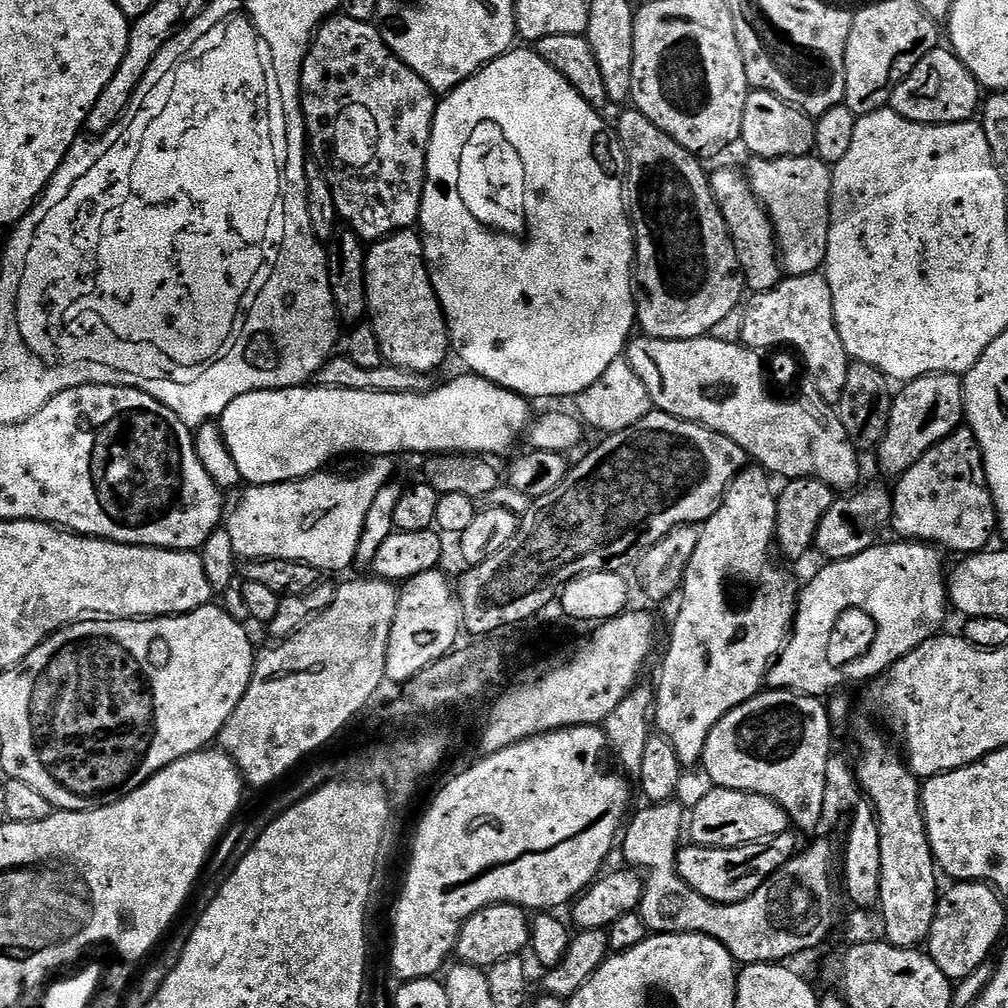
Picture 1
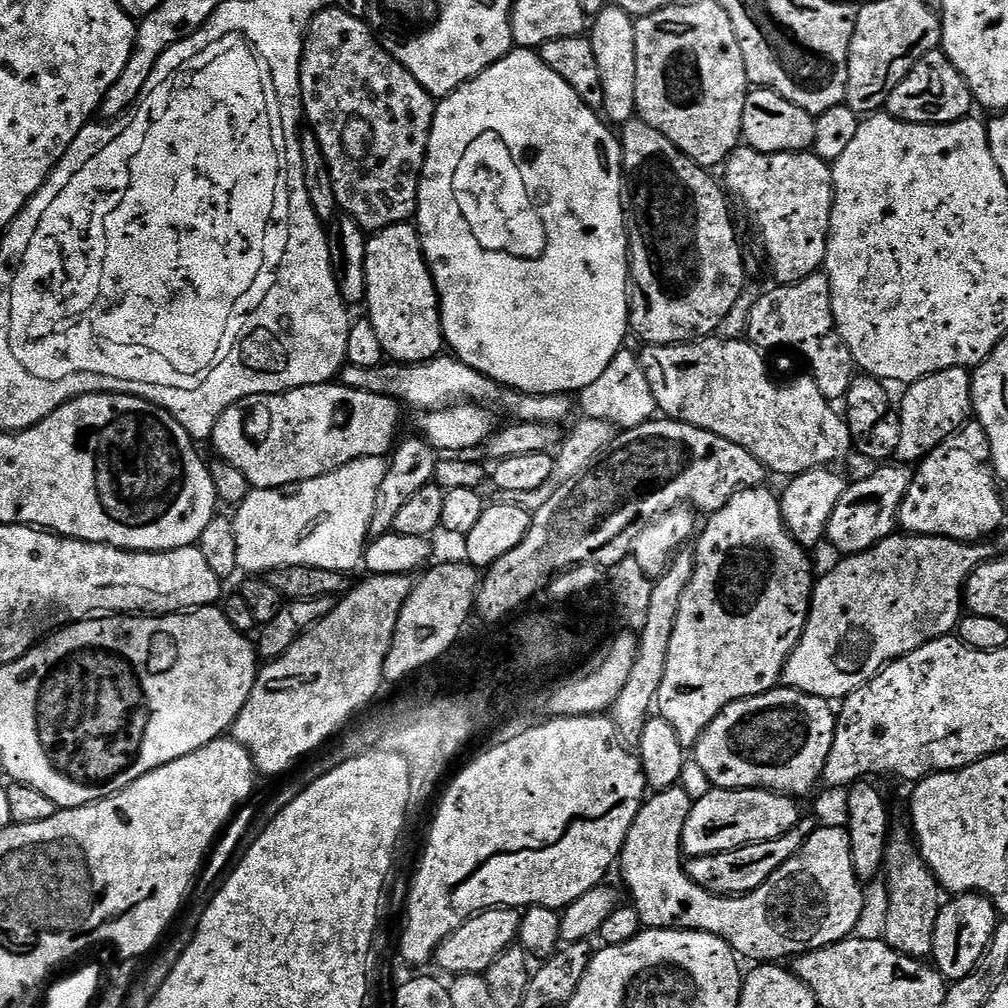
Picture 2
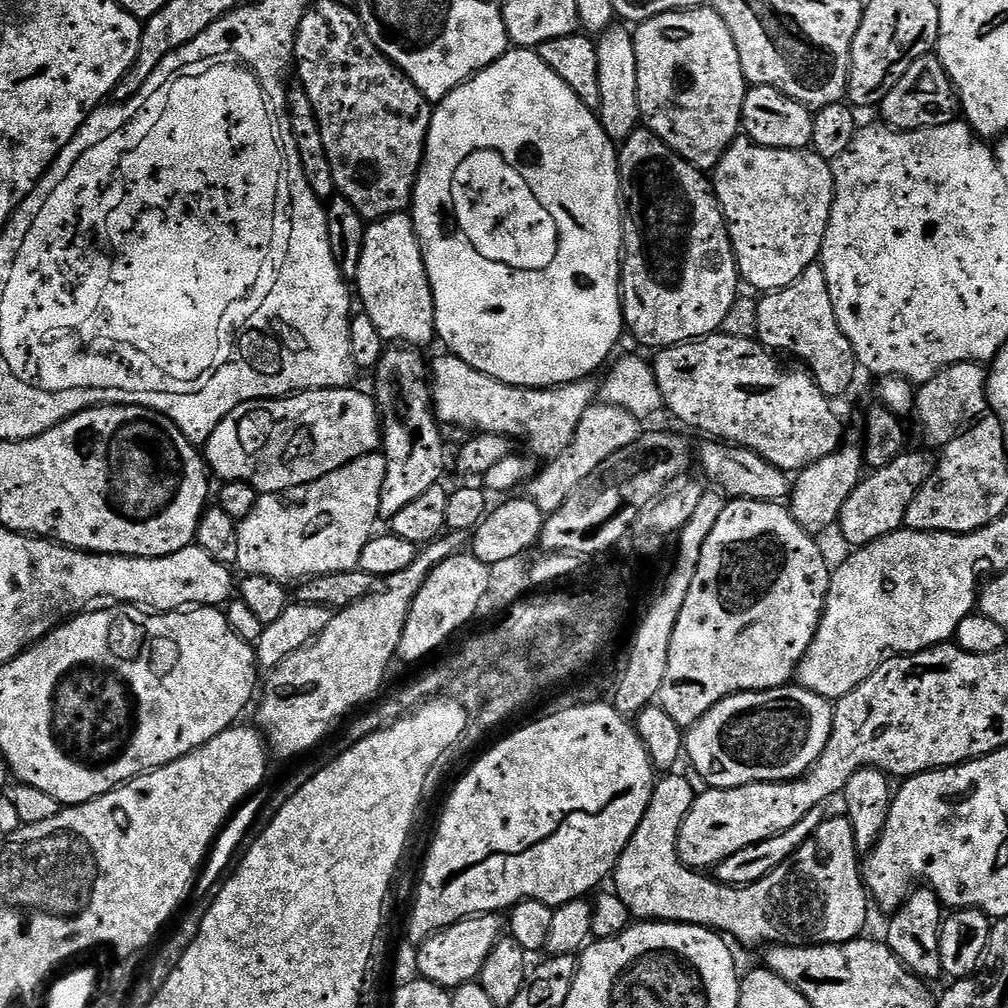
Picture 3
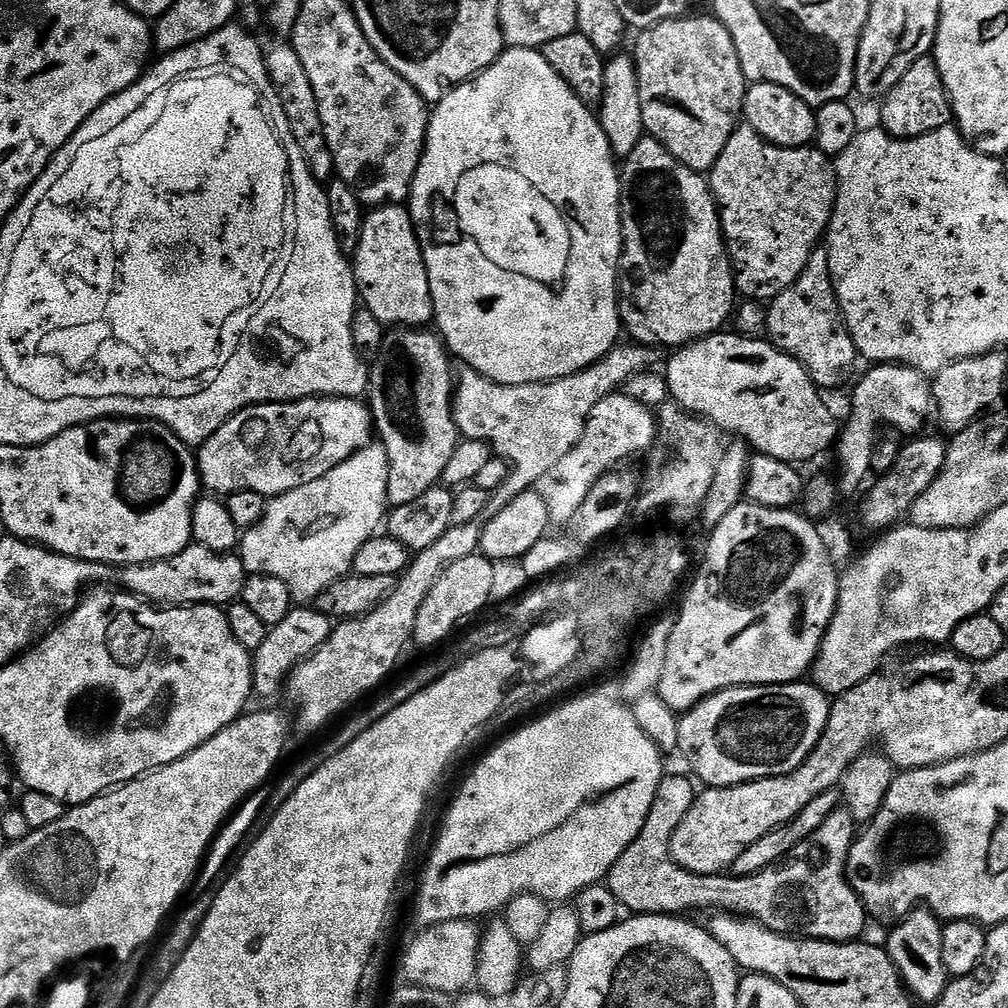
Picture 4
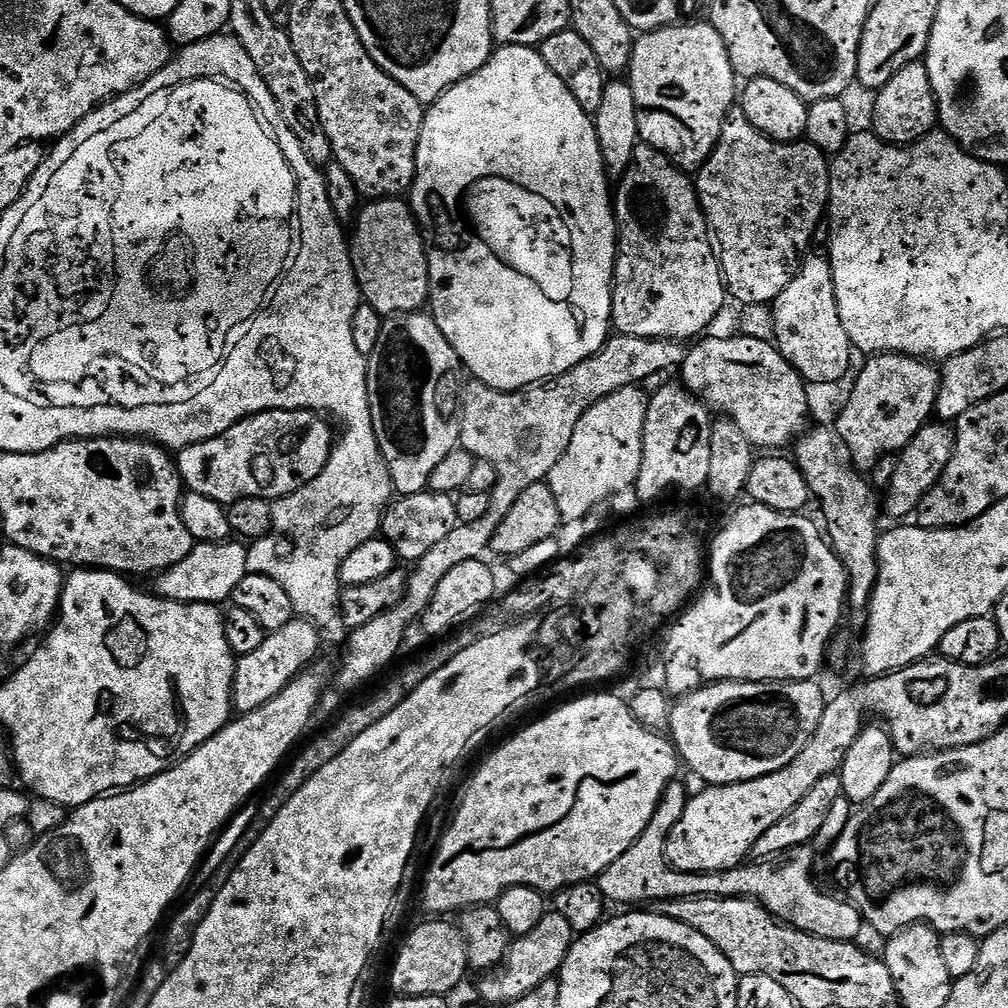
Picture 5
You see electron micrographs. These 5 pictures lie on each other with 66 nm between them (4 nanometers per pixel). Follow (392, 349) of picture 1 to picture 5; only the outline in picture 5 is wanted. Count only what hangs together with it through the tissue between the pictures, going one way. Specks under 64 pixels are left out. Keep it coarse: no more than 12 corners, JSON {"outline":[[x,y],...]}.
{"outline":[[400,198],[359,209],[350,251],[385,318],[430,300],[428,259]]}

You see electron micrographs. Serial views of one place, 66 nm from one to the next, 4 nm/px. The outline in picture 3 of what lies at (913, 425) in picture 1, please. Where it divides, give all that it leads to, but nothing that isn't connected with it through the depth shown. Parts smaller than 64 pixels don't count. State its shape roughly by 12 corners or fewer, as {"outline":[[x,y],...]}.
{"outline":[[956,363],[917,387],[912,418],[943,448],[987,411],[987,369]]}

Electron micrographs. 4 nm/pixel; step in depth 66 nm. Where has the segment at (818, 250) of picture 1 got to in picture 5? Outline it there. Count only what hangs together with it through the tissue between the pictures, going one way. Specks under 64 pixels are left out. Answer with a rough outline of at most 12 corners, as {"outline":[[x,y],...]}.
{"outline":[[732,114],[695,173],[727,295],[772,304],[829,157]]}

